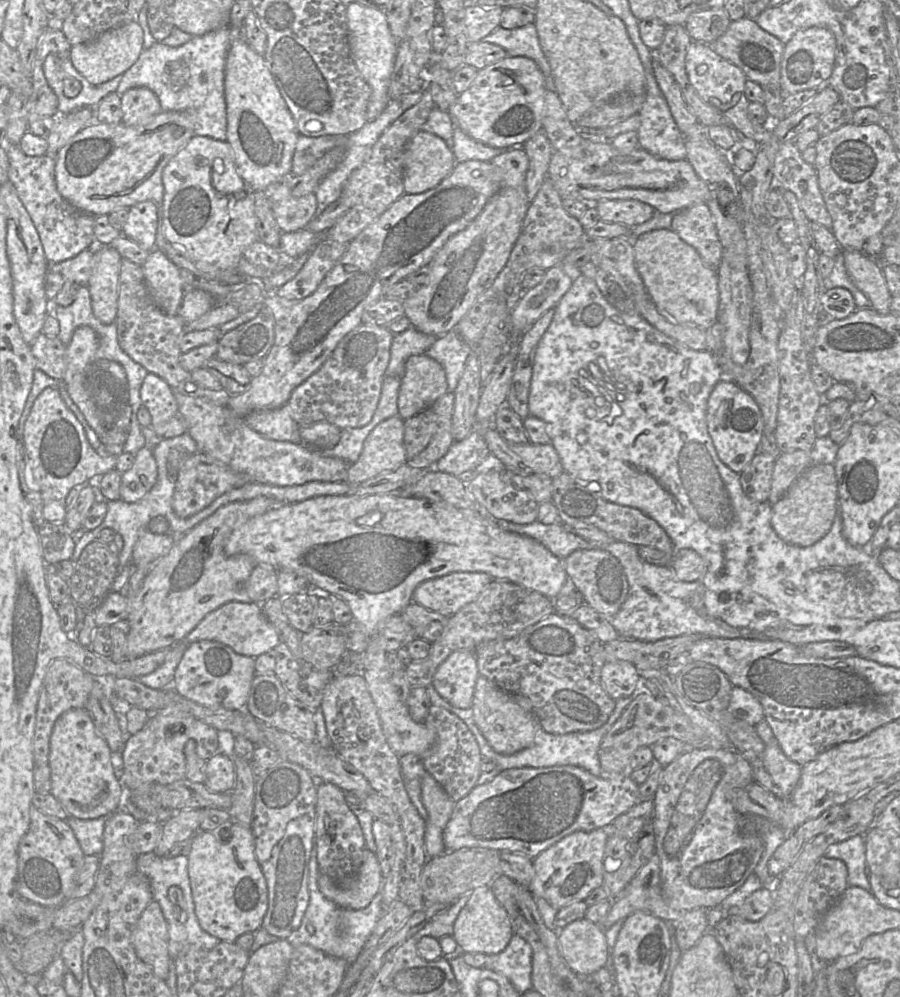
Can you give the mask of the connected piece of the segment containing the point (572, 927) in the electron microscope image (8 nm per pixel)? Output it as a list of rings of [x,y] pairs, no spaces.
[[[581,918],[557,931],[561,955],[576,974],[590,976],[605,966],[608,955],[605,930]]]

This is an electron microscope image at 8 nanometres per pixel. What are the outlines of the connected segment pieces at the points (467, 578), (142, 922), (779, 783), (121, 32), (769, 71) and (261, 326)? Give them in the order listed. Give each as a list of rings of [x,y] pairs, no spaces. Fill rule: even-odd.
[[[483,572],[449,573],[421,583],[412,602],[449,617],[473,602],[492,580]]]
[[[154,900],[142,912],[133,931],[137,956],[166,980],[172,959],[168,953],[168,927],[160,905]]]
[[[776,742],[765,745],[763,767],[773,780],[775,795],[787,799],[799,783],[802,766],[790,760]]]
[[[128,22],[102,33],[90,42],[73,45],[69,58],[89,83],[98,85],[124,74],[133,66],[145,50],[143,40],[142,27],[136,22]]]
[[[747,17],[732,21],[727,30],[711,46],[714,51],[738,66],[748,80],[762,87],[768,84],[781,85],[781,61],[785,44],[777,37],[763,30],[755,21]]]
[[[261,309],[252,320],[221,333],[217,340],[217,358],[237,365],[264,359],[274,343],[274,326],[273,315]]]

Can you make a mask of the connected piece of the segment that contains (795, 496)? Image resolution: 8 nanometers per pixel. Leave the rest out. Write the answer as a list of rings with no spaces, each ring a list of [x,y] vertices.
[[[816,464],[804,471],[787,493],[772,506],[772,526],[786,543],[808,547],[831,529],[838,509],[838,481],[834,464]]]

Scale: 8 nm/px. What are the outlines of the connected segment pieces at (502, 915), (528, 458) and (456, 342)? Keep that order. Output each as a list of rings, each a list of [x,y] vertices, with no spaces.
[[[480,886],[470,892],[468,901],[460,910],[452,937],[463,953],[497,954],[507,947],[514,934],[510,918],[490,886]]]
[[[478,423],[475,430],[481,431],[494,461],[509,474],[542,474],[554,479],[564,472],[560,457],[550,442],[546,444],[532,444],[530,442],[513,444],[503,439],[494,426],[489,426],[488,423]]]
[[[455,330],[440,336],[425,352],[444,368],[449,392],[454,392],[462,376],[471,347],[463,341]]]

